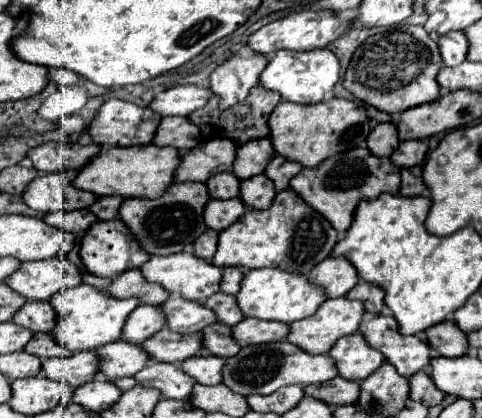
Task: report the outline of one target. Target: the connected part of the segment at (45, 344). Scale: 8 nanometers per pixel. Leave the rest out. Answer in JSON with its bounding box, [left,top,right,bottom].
[25,333,71,361]

